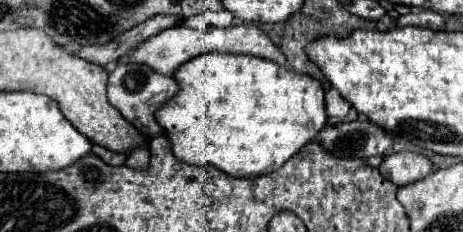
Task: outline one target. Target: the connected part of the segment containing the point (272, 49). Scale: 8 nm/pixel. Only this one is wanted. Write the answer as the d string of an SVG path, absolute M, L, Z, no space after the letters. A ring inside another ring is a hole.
M242 24L242 26L228 26L228 28L216 28L216 26L208 26L204 32L202 30L194 30L194 28L186 28L186 26L174 26L168 28L156 36L152 36L148 42L142 42L136 50L132 50L128 56L124 56L122 60L130 60L130 62L142 62L150 68L154 68L156 72L168 74L172 76L182 64L186 64L188 60L204 54L204 52L228 52L228 54L250 54L250 56L258 56L258 58L266 58L272 60L276 64L286 64L286 56L282 54L282 50L270 40L270 36L254 26L254 24Z

